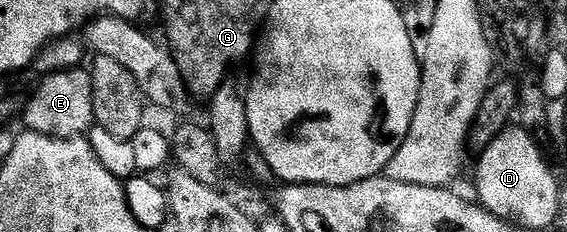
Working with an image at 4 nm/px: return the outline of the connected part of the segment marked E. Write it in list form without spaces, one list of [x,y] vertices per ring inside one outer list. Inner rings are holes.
[[[88,69],[64,70],[44,75],[37,87],[32,87],[23,111],[26,131],[52,138],[80,138],[94,129],[93,75]]]

